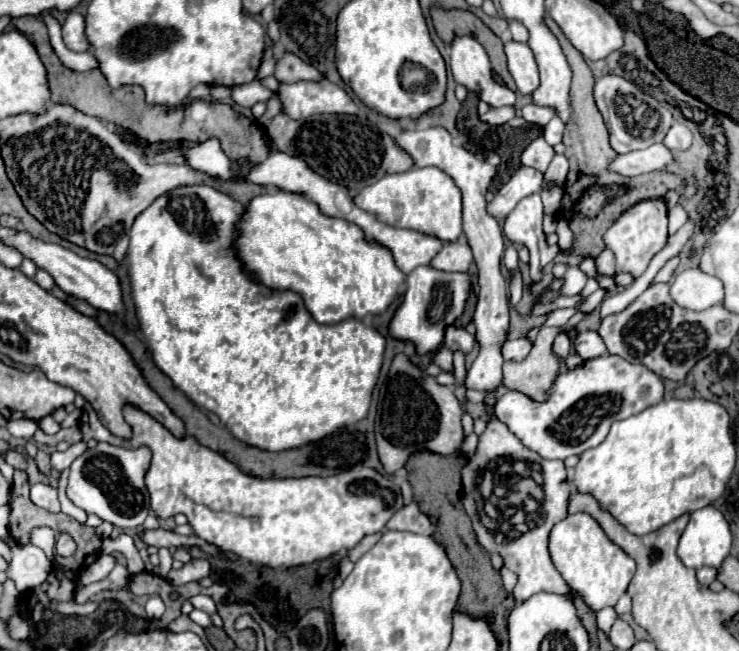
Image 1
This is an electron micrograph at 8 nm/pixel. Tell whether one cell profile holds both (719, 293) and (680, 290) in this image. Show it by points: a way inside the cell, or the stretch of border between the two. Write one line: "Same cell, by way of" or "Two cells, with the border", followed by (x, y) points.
Same cell, by way of (698, 290)

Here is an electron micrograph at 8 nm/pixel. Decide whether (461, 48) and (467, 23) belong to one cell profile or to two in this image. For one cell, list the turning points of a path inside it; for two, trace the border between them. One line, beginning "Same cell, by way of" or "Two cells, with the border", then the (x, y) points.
Two cells, with the border (450, 47), (456, 37), (471, 35), (487, 51), (488, 59), (490, 59), (492, 64), (492, 71), (495, 74)

